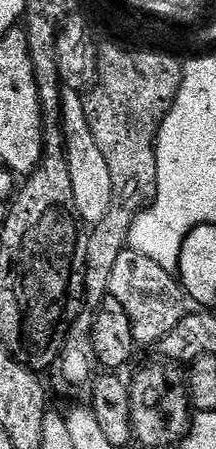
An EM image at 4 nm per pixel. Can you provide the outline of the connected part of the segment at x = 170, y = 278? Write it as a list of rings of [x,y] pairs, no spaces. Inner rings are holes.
[[[129,248],[123,250],[121,256],[117,256],[117,264],[113,264],[109,294],[110,297],[117,300],[117,304],[121,304],[125,316],[129,316],[129,324],[133,328],[135,344],[139,348],[143,348],[143,346],[154,347],[162,338],[169,336],[169,332],[173,332],[173,328],[177,328],[177,324],[185,313],[185,307],[183,307],[185,294],[177,281],[176,275],[170,270],[161,268],[161,264],[153,264],[153,260],[149,260],[149,256],[141,256],[141,252],[133,252]]]

